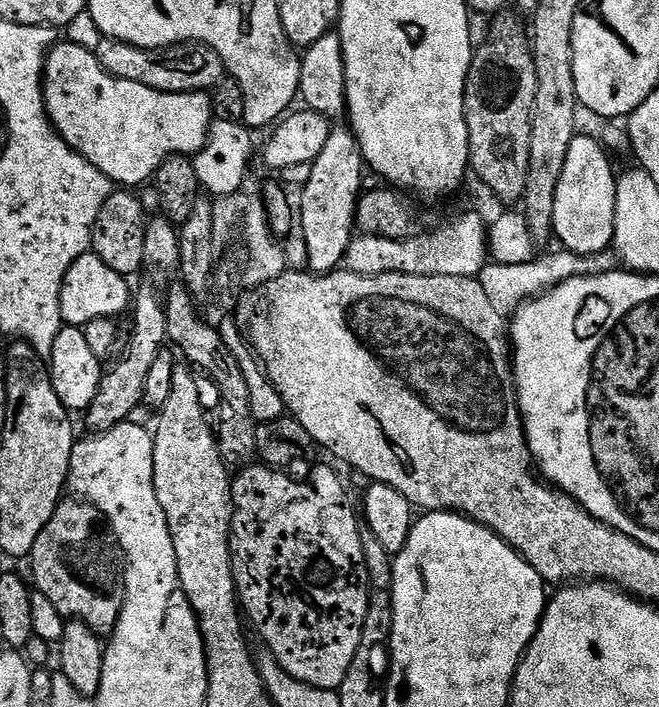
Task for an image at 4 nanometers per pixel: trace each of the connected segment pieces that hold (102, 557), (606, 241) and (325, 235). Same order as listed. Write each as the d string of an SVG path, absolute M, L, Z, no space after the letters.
M68 498L54 510L46 530L38 534L30 557L31 583L68 620L80 620L98 634L111 633L122 614L124 594L124 552L104 515L79 498Z
M578 134L570 142L558 194L554 194L554 236L574 254L590 256L613 247L617 173L612 173L609 153L594 135Z
M335 125L320 155L313 157L312 173L301 189L298 222L308 256L307 267L317 275L335 271L340 260L349 253L355 231L356 207L362 195L362 174L366 172L361 146L349 127Z

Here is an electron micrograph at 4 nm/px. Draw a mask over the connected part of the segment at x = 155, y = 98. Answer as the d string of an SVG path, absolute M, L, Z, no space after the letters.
M69 42L57 43L44 62L44 109L56 133L86 162L98 166L116 186L136 186L153 179L156 171L171 156L192 158L209 141L214 123L212 97L208 92L159 92L138 82L114 78L100 65L95 51Z

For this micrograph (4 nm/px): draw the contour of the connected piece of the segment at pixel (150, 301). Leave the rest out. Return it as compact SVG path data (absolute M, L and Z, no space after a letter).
M148 280L134 292L134 307L131 309L132 337L128 340L128 353L124 360L120 360L112 369L110 367L103 373L97 394L90 402L86 411L88 424L93 433L109 432L114 426L125 423L128 416L136 407L144 404L144 391L146 390L146 377L148 371L154 367L154 358L162 351L162 345L168 340L168 323L164 313L164 297L162 288L154 281Z

